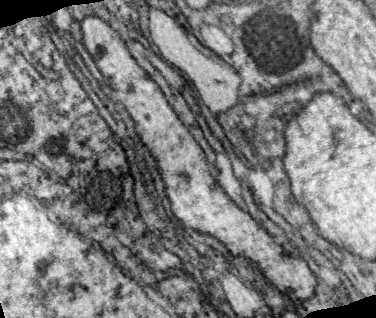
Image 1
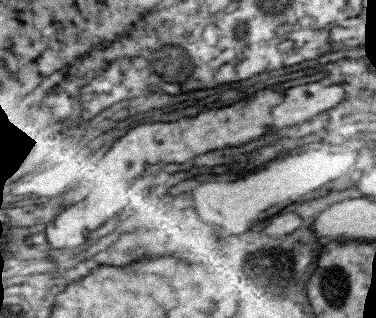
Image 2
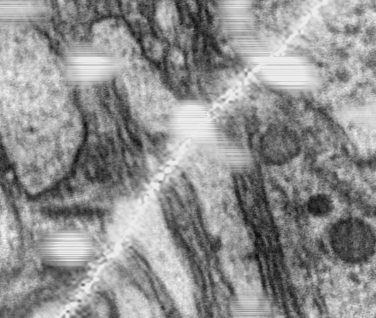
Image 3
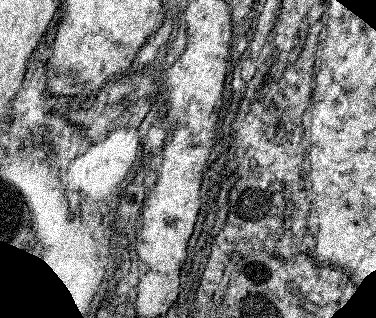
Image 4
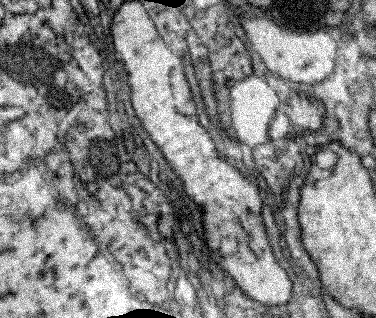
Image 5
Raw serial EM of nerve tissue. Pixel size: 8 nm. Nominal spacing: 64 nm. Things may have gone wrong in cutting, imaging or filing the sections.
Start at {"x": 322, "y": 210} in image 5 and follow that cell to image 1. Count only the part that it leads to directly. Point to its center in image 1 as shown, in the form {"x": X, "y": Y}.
{"x": 343, "y": 175}

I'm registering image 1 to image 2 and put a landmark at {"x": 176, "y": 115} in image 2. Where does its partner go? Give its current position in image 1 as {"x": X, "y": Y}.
{"x": 154, "y": 172}

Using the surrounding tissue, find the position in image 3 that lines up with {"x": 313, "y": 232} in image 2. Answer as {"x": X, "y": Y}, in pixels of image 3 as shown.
{"x": 118, "y": 284}

